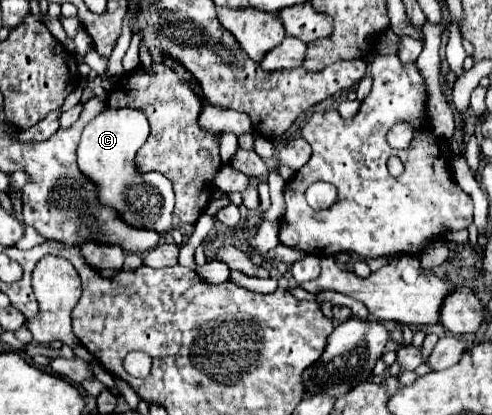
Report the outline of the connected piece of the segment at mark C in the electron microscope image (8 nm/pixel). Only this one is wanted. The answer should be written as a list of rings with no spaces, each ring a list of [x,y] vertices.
[[[106,106],[92,122],[86,124],[78,144],[78,168],[96,186],[102,206],[110,206],[132,228],[172,234],[174,190],[172,182],[160,172],[142,174],[136,168],[134,156],[148,138],[148,122],[140,110]]]

